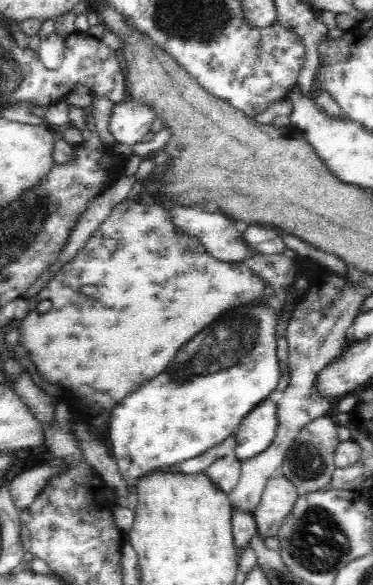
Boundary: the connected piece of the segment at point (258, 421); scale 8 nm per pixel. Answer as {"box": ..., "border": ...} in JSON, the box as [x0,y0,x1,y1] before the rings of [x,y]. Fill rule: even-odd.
{"box":[235,400,277,462],"border":[[[271,400],[262,401],[236,430],[235,458],[240,462],[248,461],[264,453],[272,445],[277,427],[277,404]]]}

